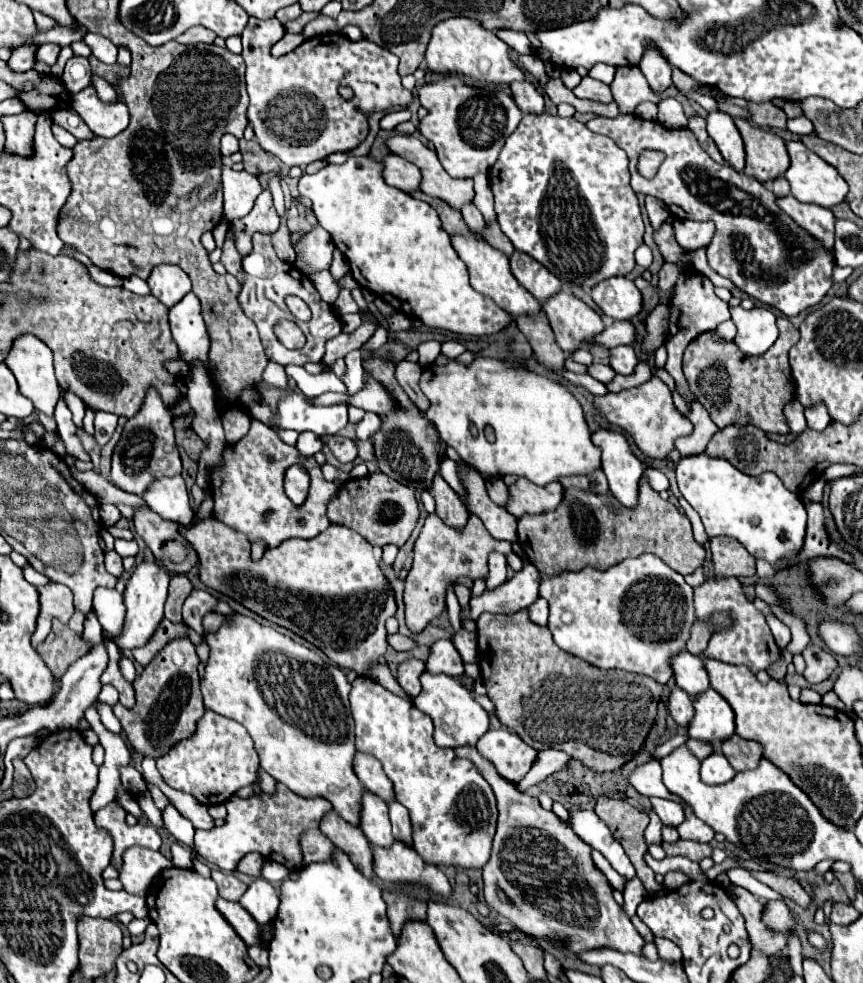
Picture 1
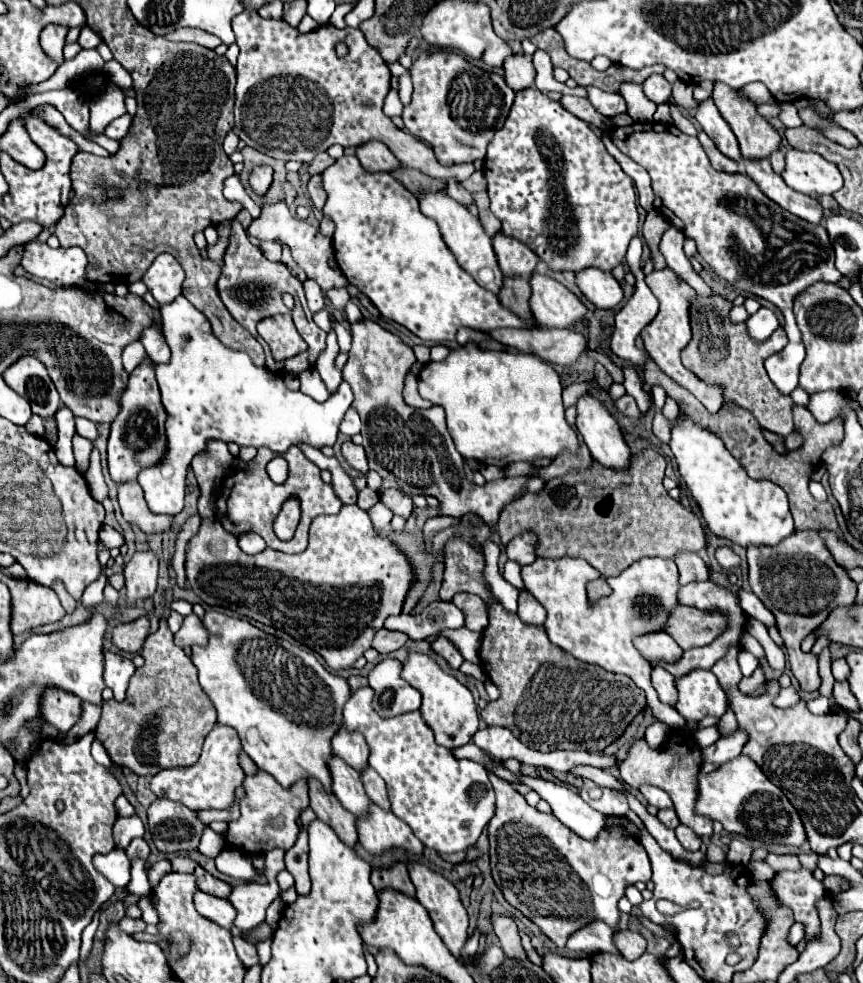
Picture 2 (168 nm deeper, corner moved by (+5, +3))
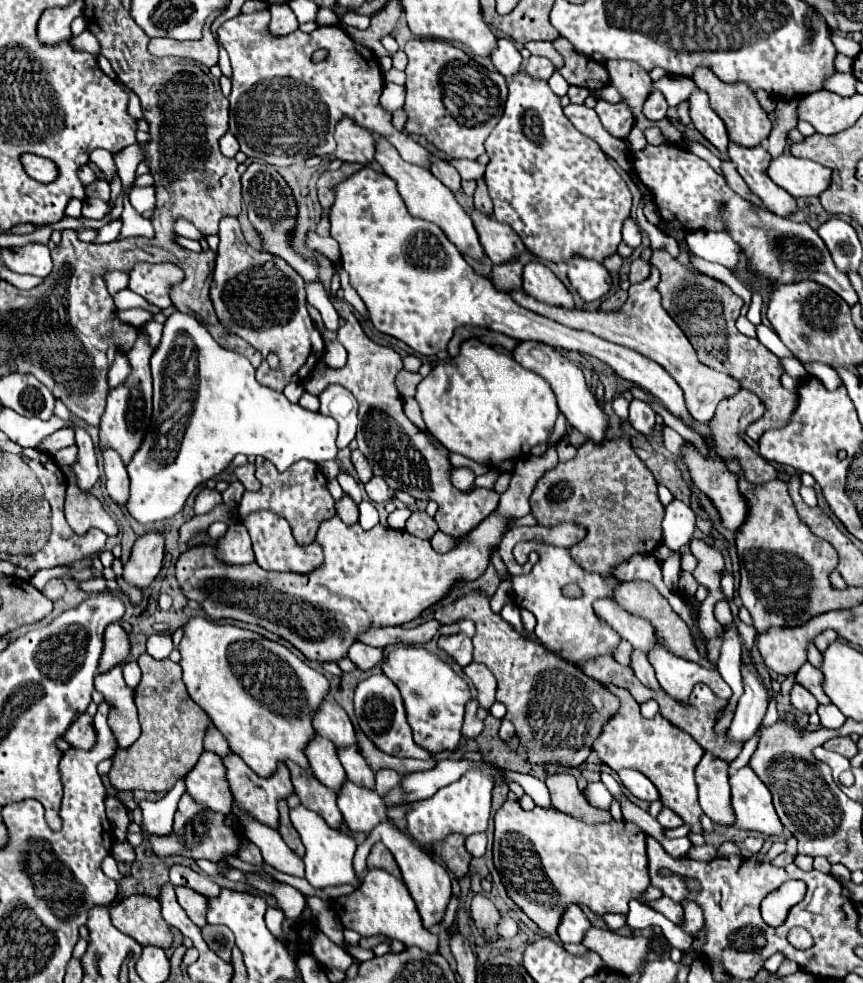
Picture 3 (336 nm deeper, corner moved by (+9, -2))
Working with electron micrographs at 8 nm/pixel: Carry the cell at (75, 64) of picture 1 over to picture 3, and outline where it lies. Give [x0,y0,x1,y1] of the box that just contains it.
[71,31,99,55]

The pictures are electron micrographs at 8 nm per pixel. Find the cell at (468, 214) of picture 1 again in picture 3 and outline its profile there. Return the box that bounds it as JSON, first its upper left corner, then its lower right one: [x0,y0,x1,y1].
[431,155,461,193]

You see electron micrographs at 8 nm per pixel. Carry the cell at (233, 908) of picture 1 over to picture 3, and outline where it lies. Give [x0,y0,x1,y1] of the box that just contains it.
[175,887,209,927]

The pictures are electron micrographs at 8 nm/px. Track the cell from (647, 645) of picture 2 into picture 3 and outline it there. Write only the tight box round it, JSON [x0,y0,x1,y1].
[595,601,657,653]

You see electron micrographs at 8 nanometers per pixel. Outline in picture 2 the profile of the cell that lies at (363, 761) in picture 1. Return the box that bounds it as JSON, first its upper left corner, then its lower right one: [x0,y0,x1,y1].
[331,726,369,770]

